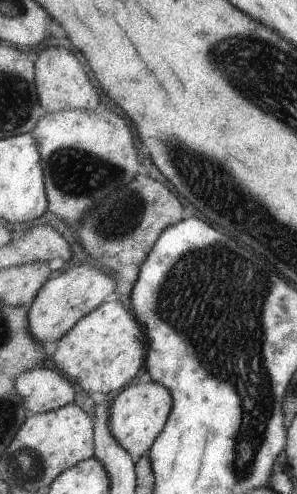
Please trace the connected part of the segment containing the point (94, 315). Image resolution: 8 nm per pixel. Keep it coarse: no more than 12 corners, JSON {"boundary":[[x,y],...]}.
{"boundary":[[103,303],[50,363],[89,395],[128,386],[147,329]]}

